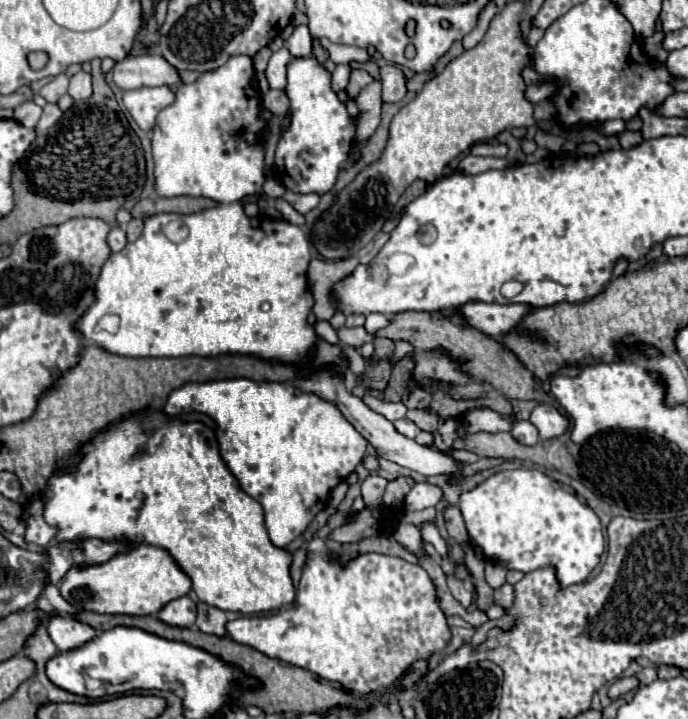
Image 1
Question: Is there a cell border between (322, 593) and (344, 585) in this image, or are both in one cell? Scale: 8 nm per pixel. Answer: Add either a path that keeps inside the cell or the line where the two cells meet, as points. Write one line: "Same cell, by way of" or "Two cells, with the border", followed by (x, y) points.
Same cell, by way of (325, 597)

